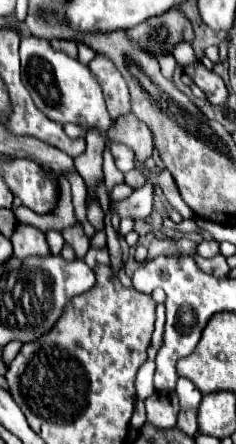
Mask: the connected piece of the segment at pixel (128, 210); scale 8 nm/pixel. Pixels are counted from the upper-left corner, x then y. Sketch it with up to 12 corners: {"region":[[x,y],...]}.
{"region":[[146,182],[116,202],[120,218],[148,218],[154,186]]}

